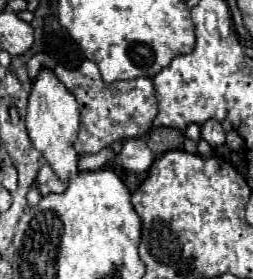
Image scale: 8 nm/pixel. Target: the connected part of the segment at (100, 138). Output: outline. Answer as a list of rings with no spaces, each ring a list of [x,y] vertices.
[[[84,60],[78,68],[56,66],[54,74],[80,104],[80,132],[76,142],[80,154],[96,154],[116,140],[138,138],[150,130],[152,120],[158,112],[154,84],[150,78],[140,76],[126,82],[106,84],[100,78],[98,66],[92,60]]]

